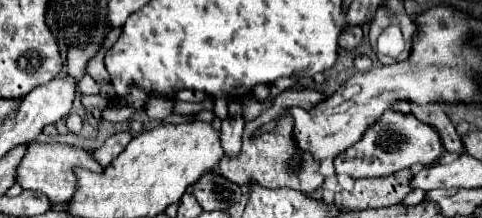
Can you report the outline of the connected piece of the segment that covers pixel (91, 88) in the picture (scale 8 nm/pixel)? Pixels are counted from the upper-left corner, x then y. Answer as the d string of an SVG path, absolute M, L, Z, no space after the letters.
M88 74L84 75L79 81L78 88L82 95L100 93L100 85L98 85Z

